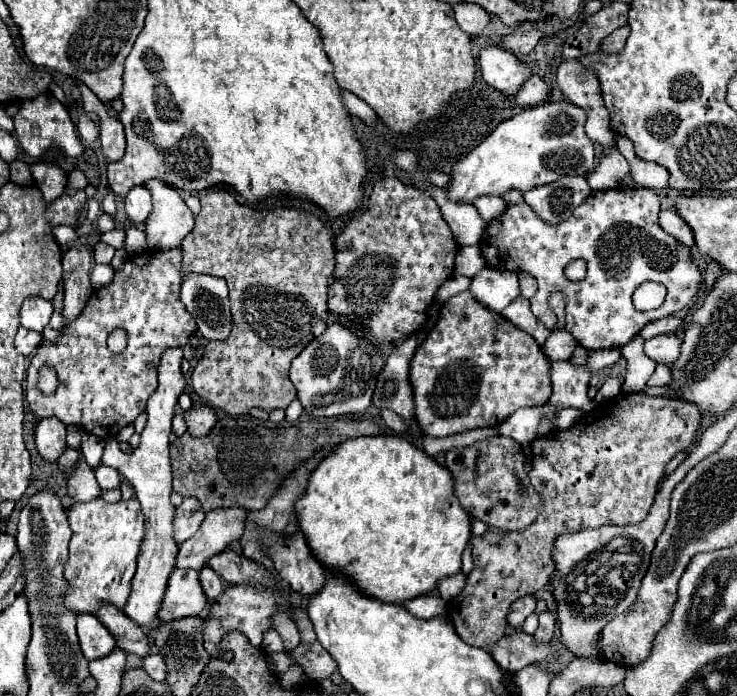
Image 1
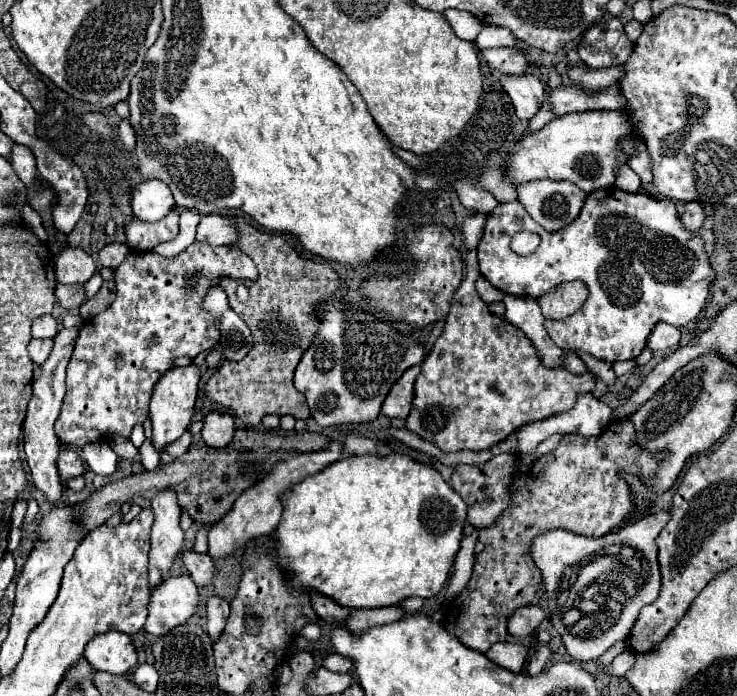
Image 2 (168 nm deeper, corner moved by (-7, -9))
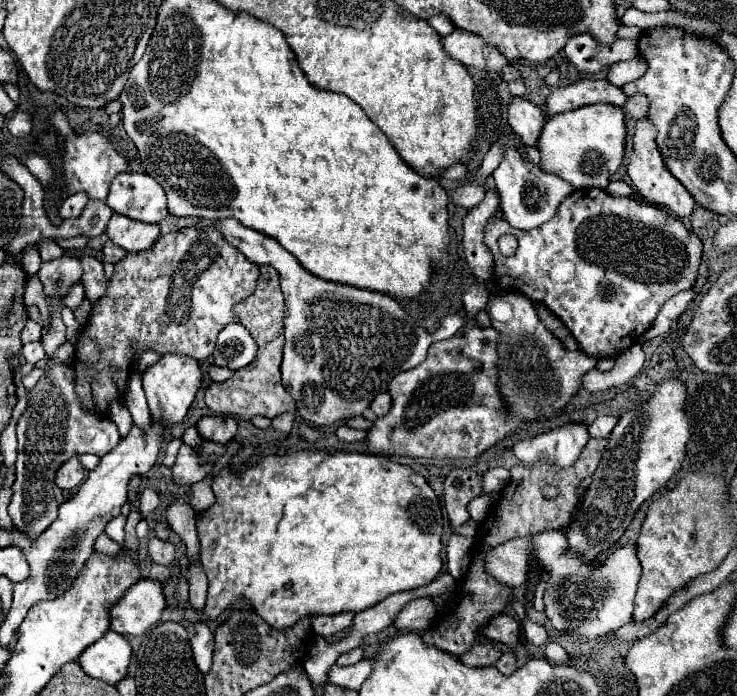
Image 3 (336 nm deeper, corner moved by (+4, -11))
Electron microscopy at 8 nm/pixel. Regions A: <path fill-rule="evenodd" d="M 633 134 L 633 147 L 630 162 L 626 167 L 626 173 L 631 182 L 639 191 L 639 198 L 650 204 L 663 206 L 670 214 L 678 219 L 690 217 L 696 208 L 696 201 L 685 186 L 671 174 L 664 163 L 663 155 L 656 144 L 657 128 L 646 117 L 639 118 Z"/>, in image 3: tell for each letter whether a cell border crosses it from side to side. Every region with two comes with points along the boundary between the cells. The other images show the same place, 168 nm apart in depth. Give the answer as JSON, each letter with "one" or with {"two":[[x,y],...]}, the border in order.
{"A":"one"}

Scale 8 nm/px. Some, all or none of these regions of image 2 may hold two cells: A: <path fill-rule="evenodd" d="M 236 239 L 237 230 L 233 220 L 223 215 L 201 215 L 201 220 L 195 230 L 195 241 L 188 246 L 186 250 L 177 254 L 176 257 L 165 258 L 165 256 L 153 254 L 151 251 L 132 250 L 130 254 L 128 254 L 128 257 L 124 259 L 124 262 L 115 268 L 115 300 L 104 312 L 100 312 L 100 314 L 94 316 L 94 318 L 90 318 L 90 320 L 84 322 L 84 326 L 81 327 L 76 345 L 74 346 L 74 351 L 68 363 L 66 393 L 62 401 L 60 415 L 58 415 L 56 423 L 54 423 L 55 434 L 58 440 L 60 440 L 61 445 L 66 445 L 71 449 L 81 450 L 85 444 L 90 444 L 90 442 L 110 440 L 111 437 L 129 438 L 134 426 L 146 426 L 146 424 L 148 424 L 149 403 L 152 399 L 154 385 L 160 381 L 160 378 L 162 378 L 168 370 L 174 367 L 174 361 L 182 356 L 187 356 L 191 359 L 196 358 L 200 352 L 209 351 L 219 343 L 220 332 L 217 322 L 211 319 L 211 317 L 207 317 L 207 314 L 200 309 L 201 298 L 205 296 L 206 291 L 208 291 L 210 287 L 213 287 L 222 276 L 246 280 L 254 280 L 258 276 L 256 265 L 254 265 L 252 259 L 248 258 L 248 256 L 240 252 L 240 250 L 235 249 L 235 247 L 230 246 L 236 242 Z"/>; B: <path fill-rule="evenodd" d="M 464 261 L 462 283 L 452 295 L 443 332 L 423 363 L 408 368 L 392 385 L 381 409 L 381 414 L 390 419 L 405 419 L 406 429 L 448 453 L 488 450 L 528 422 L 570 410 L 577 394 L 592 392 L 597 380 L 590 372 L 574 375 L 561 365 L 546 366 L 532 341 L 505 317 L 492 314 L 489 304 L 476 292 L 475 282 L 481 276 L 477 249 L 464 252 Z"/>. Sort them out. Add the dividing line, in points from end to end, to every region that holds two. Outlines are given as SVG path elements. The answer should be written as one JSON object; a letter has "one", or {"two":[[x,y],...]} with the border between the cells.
{"A":{"two":[[195,241],[202,241],[209,245],[227,244],[229,246]]},"B":{"two":[[422,363],[413,383],[412,405],[406,419]]}}

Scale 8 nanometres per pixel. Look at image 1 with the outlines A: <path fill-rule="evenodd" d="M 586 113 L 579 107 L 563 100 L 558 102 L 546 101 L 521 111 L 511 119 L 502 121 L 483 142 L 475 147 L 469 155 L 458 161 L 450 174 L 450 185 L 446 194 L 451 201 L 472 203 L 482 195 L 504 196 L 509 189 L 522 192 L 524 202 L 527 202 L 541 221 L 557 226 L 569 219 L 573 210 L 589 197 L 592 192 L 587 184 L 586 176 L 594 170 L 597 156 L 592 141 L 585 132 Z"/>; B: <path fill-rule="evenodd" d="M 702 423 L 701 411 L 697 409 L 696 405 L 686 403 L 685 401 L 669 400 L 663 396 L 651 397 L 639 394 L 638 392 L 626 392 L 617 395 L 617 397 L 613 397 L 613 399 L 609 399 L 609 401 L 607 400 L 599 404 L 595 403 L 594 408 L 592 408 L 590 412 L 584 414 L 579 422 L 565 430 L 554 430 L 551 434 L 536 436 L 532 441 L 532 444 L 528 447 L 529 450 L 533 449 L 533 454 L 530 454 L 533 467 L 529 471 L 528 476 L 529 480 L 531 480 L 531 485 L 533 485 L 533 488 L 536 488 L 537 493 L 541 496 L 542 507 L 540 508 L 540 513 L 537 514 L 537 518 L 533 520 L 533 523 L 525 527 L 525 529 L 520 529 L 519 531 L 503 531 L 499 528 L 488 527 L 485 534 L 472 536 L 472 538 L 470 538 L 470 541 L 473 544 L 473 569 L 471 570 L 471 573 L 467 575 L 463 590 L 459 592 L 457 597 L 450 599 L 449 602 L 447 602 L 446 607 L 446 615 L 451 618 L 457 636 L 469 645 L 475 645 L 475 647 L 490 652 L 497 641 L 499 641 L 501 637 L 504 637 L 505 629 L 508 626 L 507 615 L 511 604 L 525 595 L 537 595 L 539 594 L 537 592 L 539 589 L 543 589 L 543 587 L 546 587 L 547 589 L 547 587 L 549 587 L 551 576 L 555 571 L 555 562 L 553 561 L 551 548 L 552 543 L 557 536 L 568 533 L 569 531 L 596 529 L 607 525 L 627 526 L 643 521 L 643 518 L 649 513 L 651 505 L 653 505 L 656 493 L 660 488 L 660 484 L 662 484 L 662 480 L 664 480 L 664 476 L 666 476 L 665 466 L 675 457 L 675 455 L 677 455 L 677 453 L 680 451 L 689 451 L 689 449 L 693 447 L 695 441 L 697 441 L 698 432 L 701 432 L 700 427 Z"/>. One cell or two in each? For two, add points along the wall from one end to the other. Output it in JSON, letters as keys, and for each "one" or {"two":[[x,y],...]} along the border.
{"A":{"two":[[585,176],[565,172],[552,182],[539,184],[522,192]]},"B":"one"}

